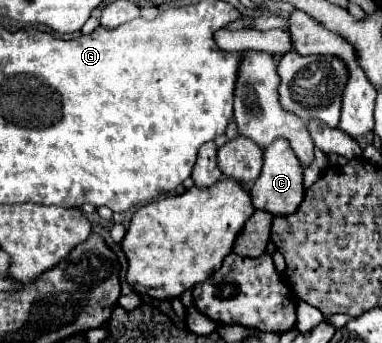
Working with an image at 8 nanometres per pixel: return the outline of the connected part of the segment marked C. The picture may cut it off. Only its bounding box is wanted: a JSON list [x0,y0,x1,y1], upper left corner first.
[250,139,304,217]

